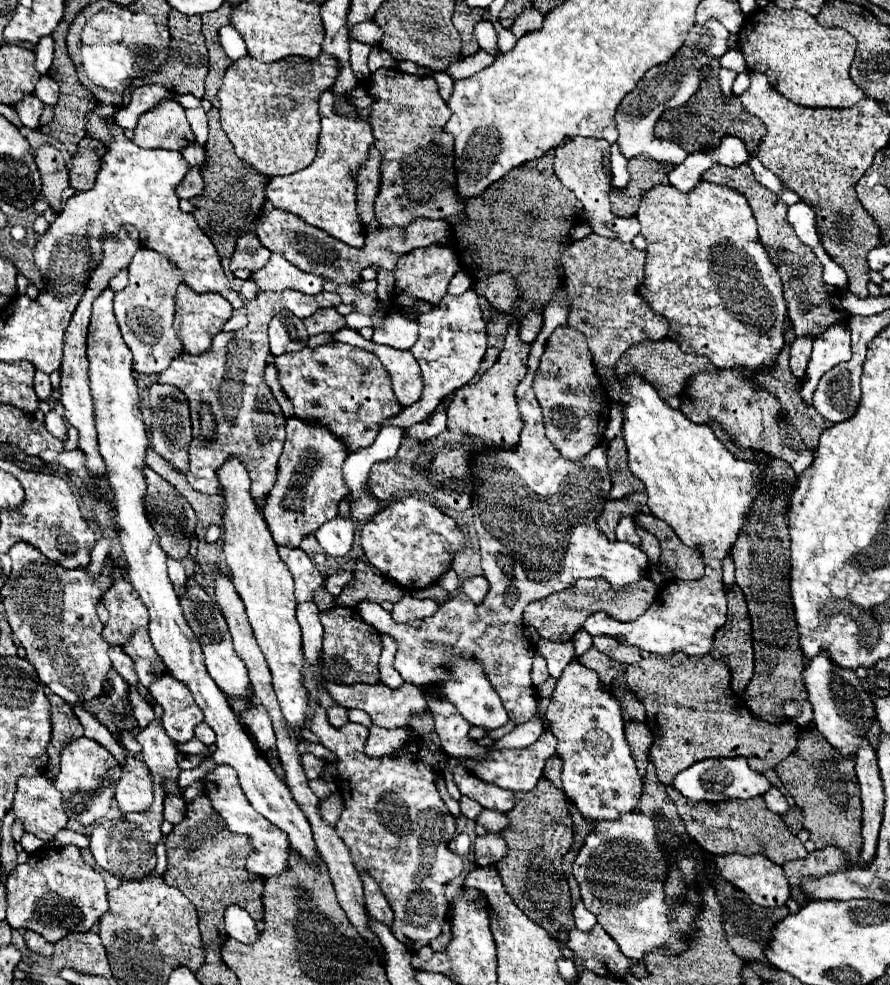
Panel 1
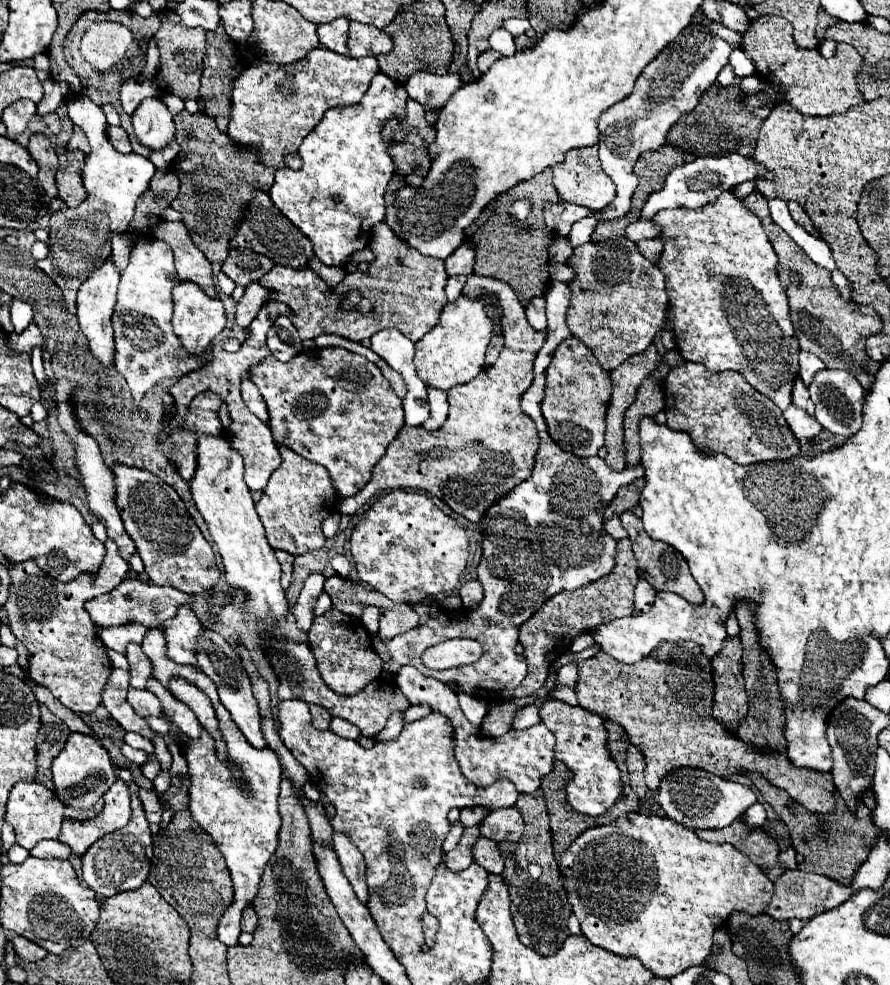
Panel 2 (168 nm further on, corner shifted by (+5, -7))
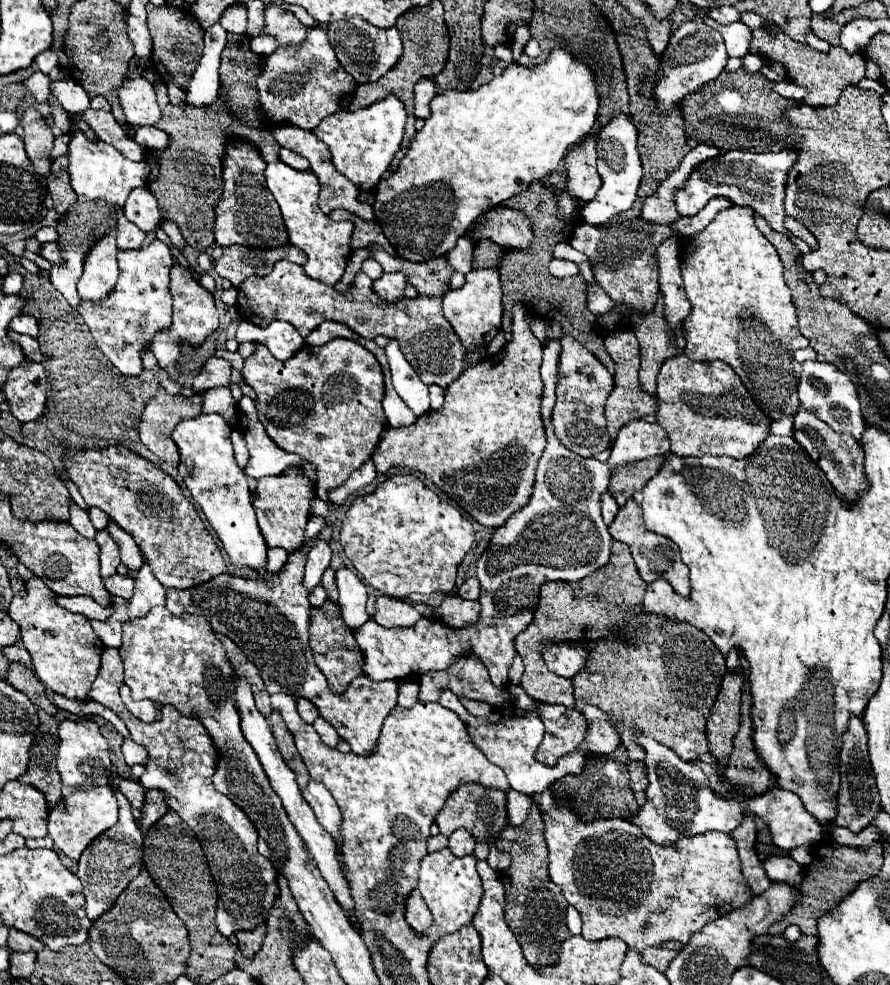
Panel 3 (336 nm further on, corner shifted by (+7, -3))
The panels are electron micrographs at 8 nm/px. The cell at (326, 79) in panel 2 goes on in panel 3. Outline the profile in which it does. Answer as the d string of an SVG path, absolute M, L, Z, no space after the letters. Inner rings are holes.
M325 25L307 29L307 39L301 47L279 47L275 53L271 53L265 59L265 71L257 79L259 103L261 103L261 109L265 111L265 117L271 123L291 123L301 129L315 129L325 117L349 107L355 87L357 87L357 83L353 81L353 77L347 71L343 71L341 63L335 57L333 47L329 45Z

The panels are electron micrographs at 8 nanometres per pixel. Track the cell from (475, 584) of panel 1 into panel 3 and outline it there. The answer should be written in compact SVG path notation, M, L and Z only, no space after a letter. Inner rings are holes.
M475 577L465 579L465 583L457 591L457 595L463 599L479 599L479 593L481 593L481 587L479 587L479 581Z

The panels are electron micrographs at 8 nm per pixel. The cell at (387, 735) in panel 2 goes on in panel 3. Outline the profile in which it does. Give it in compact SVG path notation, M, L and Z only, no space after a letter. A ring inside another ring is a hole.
M405 677L399 683L399 697L397 697L397 705L401 707L413 707L413 703L417 703L417 695L419 695L419 679L417 677Z

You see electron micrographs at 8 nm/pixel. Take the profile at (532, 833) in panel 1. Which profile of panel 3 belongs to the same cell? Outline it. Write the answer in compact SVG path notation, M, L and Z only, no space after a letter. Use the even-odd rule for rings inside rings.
M533 807L521 827L507 827L499 837L497 849L507 851L513 857L509 869L501 871L501 883L505 885L505 921L515 933L523 957L535 969L557 963L561 943L571 935L565 925L567 901L559 887L547 873L547 843L543 837L543 819L539 807Z

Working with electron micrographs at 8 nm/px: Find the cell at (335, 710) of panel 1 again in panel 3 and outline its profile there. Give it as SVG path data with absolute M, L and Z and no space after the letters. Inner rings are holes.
M297 699L297 711L299 711L299 715L301 715L301 719L303 719L305 723L313 723L313 721L319 717L317 707L315 707L313 703L305 701L305 699Z

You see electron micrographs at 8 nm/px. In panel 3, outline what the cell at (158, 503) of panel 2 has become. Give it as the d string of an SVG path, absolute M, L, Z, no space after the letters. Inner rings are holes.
M127 447L67 449L63 465L89 507L105 511L139 545L153 575L167 589L191 589L227 571L217 541L205 529L197 509L161 467Z

